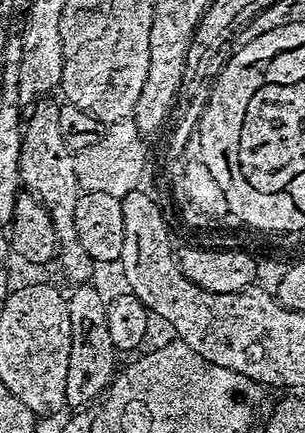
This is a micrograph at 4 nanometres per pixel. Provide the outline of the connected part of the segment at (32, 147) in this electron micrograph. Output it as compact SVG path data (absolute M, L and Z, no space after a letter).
M48 95L34 102L30 106L31 114L26 114L21 139L22 188L34 194L52 219L58 241L57 262L59 261L60 271L71 283L87 283L92 280L93 262L85 247L81 247L75 230L77 199L81 192L75 170L75 154L69 147L65 147L65 139L61 139L60 102L54 101L55 99Z

